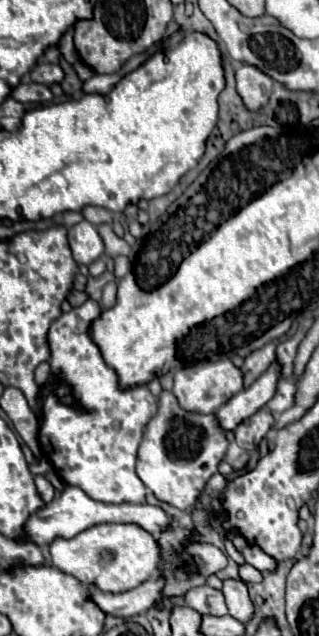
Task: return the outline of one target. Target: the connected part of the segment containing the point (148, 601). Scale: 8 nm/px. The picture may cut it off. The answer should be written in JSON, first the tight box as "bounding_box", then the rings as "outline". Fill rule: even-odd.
{"bounding_box":[92,576,162,616],"outline":[[[158,576],[142,582],[138,588],[120,592],[120,594],[110,594],[110,592],[102,592],[96,590],[92,594],[94,602],[112,616],[134,616],[134,614],[144,614],[150,606],[154,606],[154,602],[158,600],[158,596],[162,596],[162,580],[158,580]]]}

